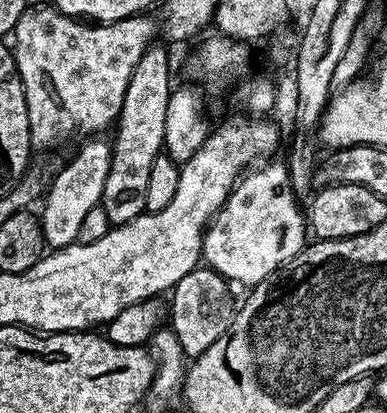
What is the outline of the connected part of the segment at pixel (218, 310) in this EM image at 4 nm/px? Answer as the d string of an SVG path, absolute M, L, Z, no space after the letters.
M197 266L178 281L172 288L168 303L170 329L178 337L185 358L193 359L206 351L229 328L236 312L232 295L228 292L229 282L212 268Z

